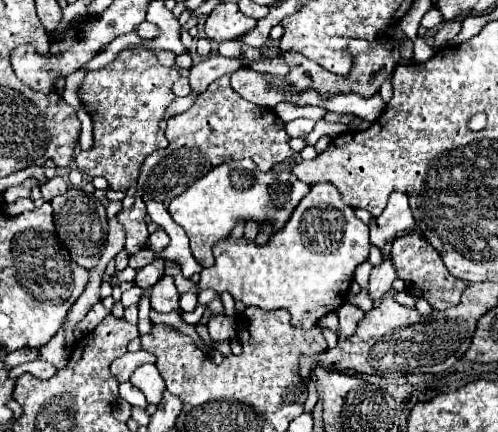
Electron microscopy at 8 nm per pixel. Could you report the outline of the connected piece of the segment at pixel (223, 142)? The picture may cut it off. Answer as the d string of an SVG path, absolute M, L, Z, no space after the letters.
M227 75L211 83L207 91L199 95L193 107L169 119L165 135L169 139L169 147L155 151L141 165L135 205L117 215L125 229L125 251L129 255L139 253L149 237L145 225L147 201L171 201L213 167L233 159L253 159L257 169L269 171L275 163L281 163L293 155L293 149L289 147L289 135L285 133L283 121L275 115L275 111L245 101L231 89Z

